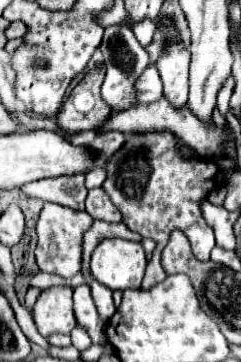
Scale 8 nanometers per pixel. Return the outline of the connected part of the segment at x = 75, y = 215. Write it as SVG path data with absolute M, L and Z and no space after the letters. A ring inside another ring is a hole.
M45 203L41 217L37 221L37 249L35 259L39 271L47 271L59 275L63 279L71 279L81 271L81 239L83 233L91 227L93 217L87 211L73 211L69 207L61 207L55 203Z

